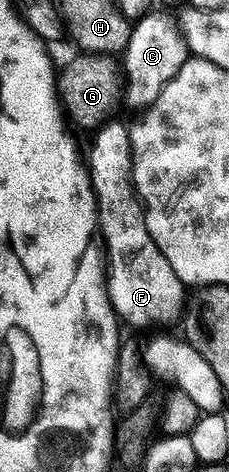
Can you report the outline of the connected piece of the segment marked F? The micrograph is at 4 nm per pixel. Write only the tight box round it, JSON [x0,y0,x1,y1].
[89,122,185,328]

